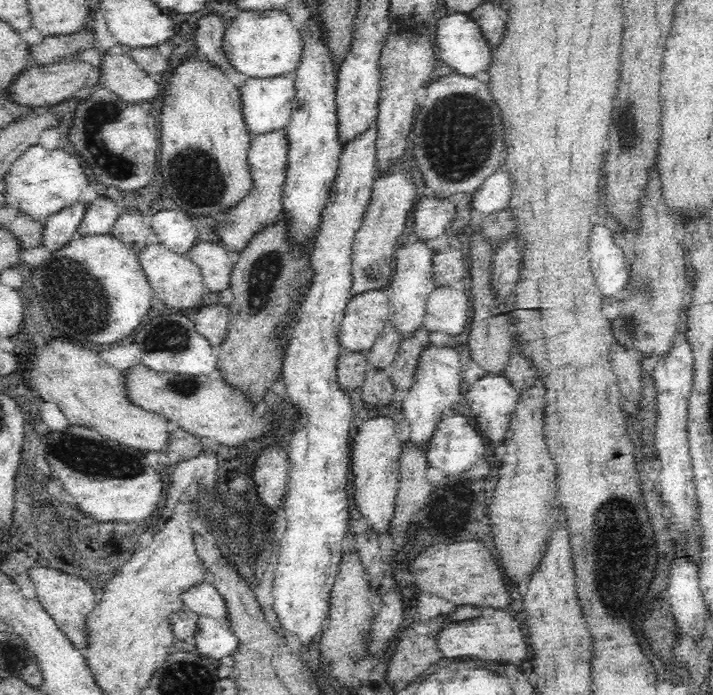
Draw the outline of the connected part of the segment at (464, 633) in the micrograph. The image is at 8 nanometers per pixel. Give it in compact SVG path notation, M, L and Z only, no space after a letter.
M496 612L494 616L487 616L481 620L470 619L468 622L450 622L439 634L439 649L443 652L443 658L458 659L468 657L469 659L484 661L498 661L507 664L520 664L528 658L528 638L524 636L522 624L518 618L512 618L508 612Z

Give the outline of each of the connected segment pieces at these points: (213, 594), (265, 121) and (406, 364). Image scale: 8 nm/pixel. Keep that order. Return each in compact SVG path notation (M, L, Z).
M211 579L184 591L183 601L186 607L200 617L210 617L226 623L228 616L226 599L214 588Z
M286 75L272 77L248 77L241 90L244 120L252 135L270 132L274 128L285 128L292 114L295 99L295 81Z
M424 328L416 329L401 340L394 362L386 368L396 389L409 389L415 381L418 361L427 346L430 346L430 333Z

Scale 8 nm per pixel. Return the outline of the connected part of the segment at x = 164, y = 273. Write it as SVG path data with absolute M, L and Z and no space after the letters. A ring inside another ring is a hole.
M154 240L145 248L142 248L139 254L141 267L161 305L170 310L189 311L202 304L204 288L206 289L203 272L190 257L172 252L172 250Z

